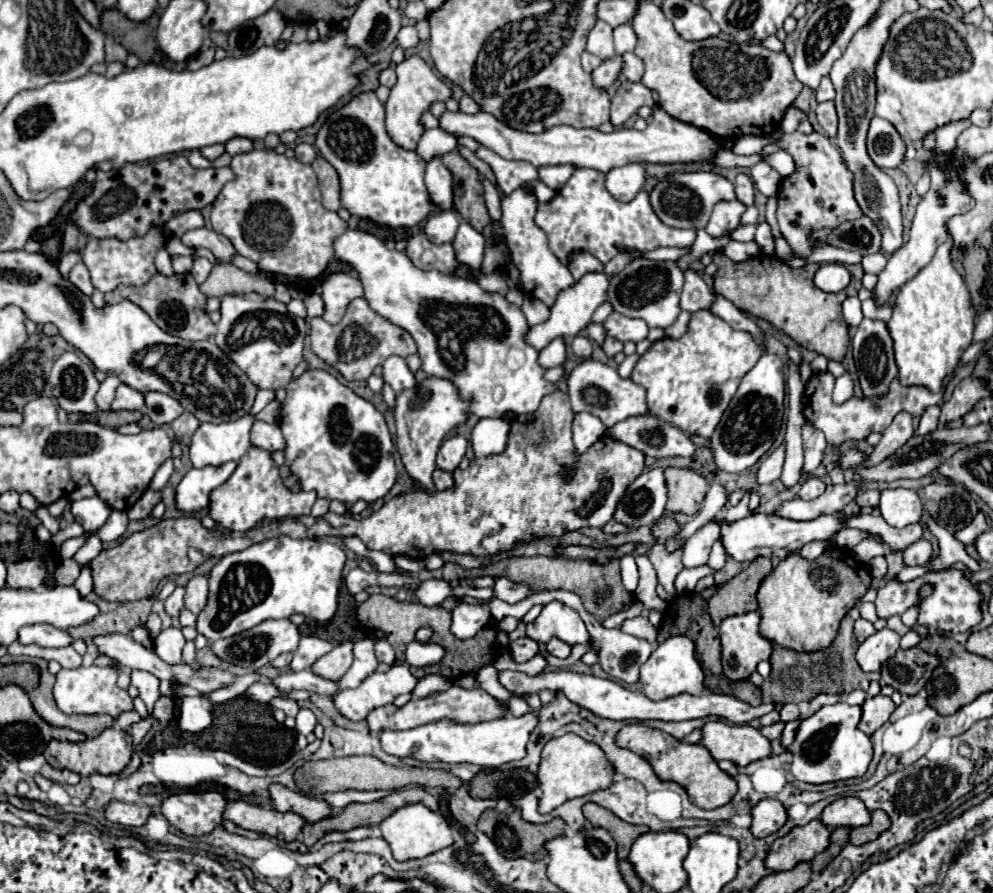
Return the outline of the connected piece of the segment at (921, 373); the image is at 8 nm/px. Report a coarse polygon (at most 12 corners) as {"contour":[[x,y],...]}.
{"contour":[[944,242],[892,300],[904,386],[938,392],[972,342]]}

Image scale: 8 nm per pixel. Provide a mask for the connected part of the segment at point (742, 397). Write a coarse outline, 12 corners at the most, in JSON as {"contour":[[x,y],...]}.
{"contour":[[764,352],[712,440],[714,462],[742,472],[784,416],[784,362]]}

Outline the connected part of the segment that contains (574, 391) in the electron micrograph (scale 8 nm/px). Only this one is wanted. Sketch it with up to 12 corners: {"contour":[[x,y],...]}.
{"contour":[[586,360],[568,374],[574,412],[606,428],[650,414],[646,390]]}

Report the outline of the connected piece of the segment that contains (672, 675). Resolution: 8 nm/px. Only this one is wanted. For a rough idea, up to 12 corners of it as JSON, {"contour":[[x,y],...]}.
{"contour":[[688,636],[664,640],[640,666],[650,700],[702,694],[704,672]]}

